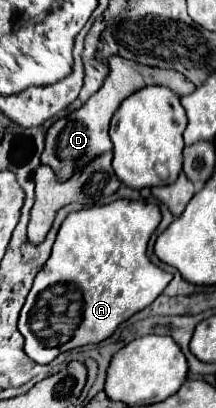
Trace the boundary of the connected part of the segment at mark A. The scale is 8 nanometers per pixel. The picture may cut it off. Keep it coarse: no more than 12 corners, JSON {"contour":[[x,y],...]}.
{"contour":[[116,200],[66,216],[18,330],[50,364],[102,342],[172,274],[162,214]]}

